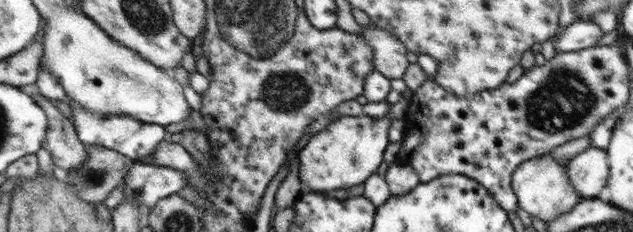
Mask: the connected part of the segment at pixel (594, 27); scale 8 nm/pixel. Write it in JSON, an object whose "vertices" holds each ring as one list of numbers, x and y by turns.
{"vertices":[[579,20,568,25,559,35,554,50,558,53,581,51,594,47,604,35,603,30,592,20]]}

